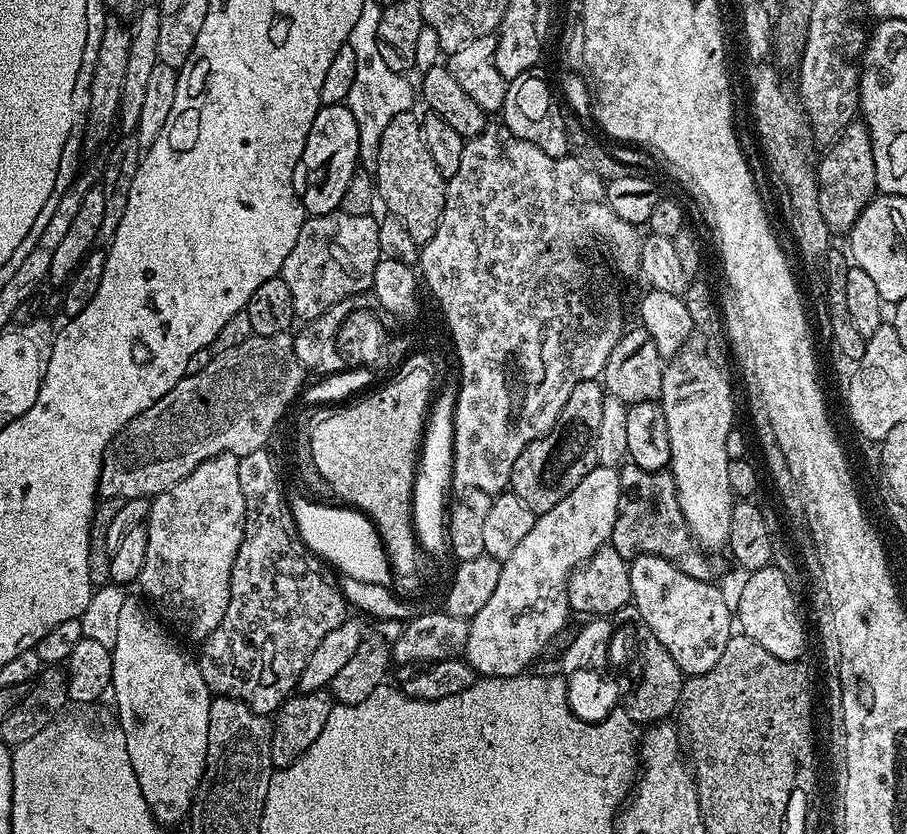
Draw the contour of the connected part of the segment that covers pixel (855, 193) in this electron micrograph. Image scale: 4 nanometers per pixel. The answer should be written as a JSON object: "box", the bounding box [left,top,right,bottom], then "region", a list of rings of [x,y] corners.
{"box":[816,119,878,234],"region":[[[853,119],[852,123],[846,125],[840,135],[827,145],[825,152],[828,153],[821,160],[819,157],[816,168],[818,207],[822,209],[822,218],[826,220],[829,233],[847,234],[862,210],[878,195],[872,139],[863,119]]]}

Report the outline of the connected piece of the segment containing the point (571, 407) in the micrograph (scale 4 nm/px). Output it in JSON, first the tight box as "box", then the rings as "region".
{"box":[510,379,605,514],"region":[[[599,379],[578,382],[574,390],[570,390],[570,398],[566,406],[558,414],[554,426],[542,438],[530,442],[518,460],[514,462],[510,490],[530,510],[537,514],[546,510],[554,510],[590,470],[598,466],[598,425],[602,419],[602,402],[605,398],[604,385]]]}

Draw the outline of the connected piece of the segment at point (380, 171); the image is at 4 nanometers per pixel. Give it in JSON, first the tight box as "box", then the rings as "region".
{"box":[374,110,448,246],"region":[[[409,110],[398,114],[398,118],[390,118],[390,126],[386,126],[378,146],[374,179],[379,203],[385,204],[387,211],[401,220],[414,242],[423,246],[434,238],[434,230],[438,230],[448,185],[438,166],[434,166],[434,158],[430,158],[421,117],[416,117],[414,113]]]}

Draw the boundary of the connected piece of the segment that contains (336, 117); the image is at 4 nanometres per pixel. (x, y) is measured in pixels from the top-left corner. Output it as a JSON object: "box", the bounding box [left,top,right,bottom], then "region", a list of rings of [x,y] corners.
{"box":[294,103,360,216],"region":[[[347,103],[342,104],[325,104],[320,107],[318,114],[314,118],[314,123],[310,126],[310,134],[306,134],[306,146],[302,150],[302,158],[298,158],[296,169],[294,170],[294,190],[300,196],[300,201],[308,216],[321,216],[322,214],[330,214],[339,209],[342,202],[342,194],[346,194],[346,186],[350,186],[350,178],[354,178],[354,174],[358,170],[358,161],[360,158],[360,139],[358,138],[358,122],[354,122],[354,114],[348,109]]]}

